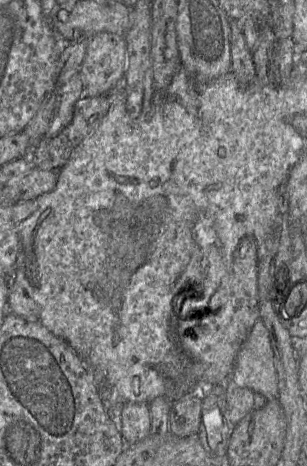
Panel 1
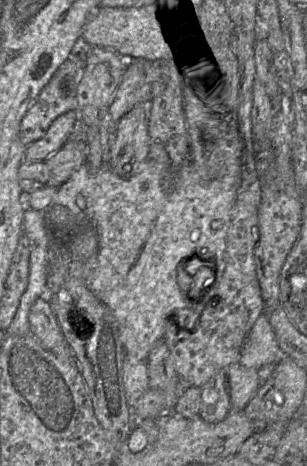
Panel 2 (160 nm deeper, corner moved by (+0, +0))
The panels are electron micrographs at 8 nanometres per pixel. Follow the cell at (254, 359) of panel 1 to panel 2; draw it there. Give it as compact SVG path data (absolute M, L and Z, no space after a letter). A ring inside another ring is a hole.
M264 313L255 321L246 337L241 348L240 363L246 368L258 371L264 365L276 364L283 356L268 317Z

